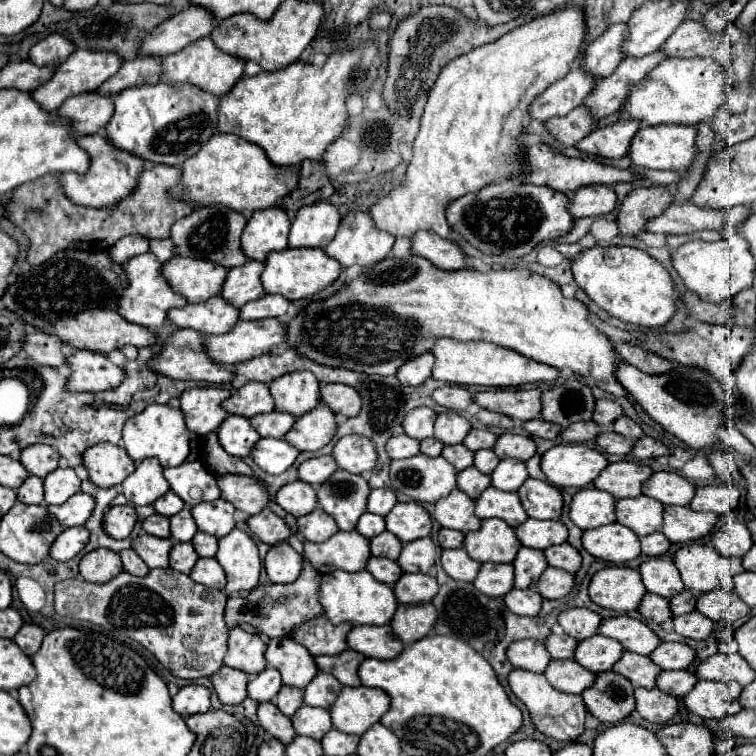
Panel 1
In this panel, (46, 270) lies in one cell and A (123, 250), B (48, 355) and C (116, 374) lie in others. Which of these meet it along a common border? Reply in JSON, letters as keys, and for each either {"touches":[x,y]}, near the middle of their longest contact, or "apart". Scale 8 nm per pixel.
{"A":{"touches":[111,259]},"B":{"touches":[54,336]},"C":{"touches":[87,349]}}

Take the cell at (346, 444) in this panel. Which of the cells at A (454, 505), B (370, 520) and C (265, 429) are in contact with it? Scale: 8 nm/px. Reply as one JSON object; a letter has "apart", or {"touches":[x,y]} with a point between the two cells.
{"A":"apart","B":"apart","C":"apart"}

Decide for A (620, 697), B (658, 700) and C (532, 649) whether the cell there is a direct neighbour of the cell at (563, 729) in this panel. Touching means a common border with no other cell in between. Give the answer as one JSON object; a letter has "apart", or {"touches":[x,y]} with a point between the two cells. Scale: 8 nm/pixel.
{"A":{"touches":[584,703]},"B":"apart","C":{"touches":[529,670]}}

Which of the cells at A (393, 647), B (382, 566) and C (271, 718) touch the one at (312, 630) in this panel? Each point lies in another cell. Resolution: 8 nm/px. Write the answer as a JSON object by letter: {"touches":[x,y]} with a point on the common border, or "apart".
{"A":{"touches":[347,635]},"B":"apart","C":"apart"}

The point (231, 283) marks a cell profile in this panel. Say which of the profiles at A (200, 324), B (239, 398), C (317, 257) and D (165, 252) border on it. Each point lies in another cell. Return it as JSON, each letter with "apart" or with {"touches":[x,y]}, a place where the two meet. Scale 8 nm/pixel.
{"A":{"touches":[228,302]},"B":"apart","C":{"touches":[260,280]},"D":"apart"}

